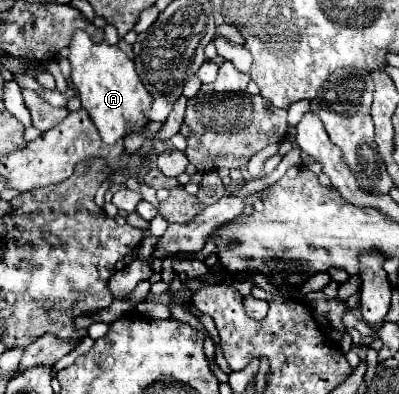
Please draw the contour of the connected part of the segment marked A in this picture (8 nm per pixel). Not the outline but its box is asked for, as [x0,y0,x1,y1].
[68,30,152,144]

